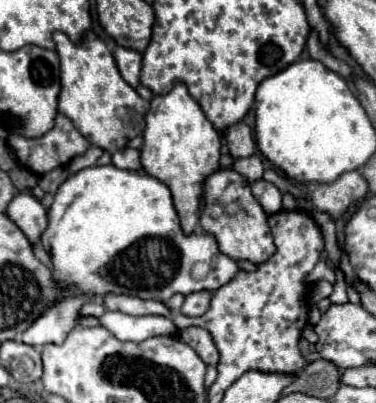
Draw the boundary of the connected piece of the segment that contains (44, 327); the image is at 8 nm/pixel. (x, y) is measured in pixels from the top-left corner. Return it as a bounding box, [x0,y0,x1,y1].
[23,165,239,347]

